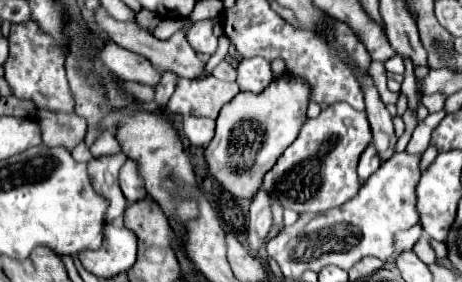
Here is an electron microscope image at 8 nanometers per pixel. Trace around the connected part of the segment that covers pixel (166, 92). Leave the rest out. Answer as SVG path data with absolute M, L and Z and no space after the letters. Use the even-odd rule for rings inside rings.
M163 72L161 82L155 86L155 102L159 104L159 108L165 108L169 98L175 92L175 84L177 84L177 74L173 72Z

